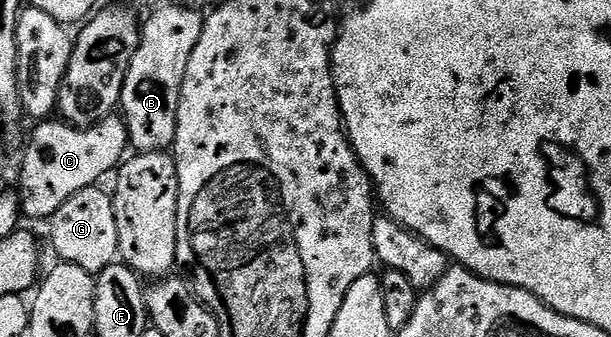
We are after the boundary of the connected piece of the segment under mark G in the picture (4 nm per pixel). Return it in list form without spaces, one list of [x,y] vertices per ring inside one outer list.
[[[99,185],[88,186],[82,192],[74,192],[58,212],[50,219],[52,246],[60,262],[69,262],[93,276],[117,261],[120,253],[118,244],[118,220],[114,220],[112,195]]]

